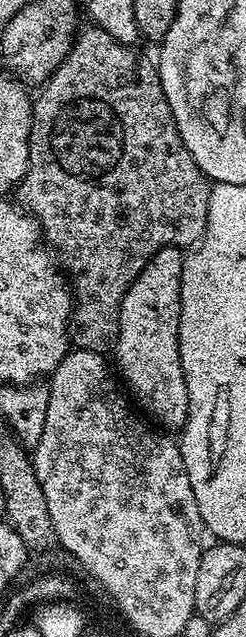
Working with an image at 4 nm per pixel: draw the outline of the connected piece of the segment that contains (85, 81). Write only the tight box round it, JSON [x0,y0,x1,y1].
[17,27,211,355]

